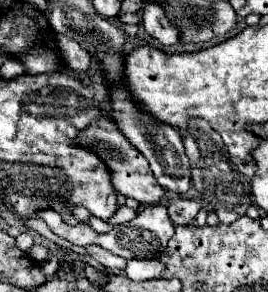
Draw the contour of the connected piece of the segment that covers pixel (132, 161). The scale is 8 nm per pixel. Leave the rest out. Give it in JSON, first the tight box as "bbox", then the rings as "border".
{"bbox":[80,118,166,206],"border":[[[100,118],[90,130],[86,130],[86,134],[82,134],[82,138],[80,138],[80,144],[90,146],[98,156],[102,156],[106,166],[110,166],[110,170],[112,170],[114,188],[120,194],[124,194],[126,198],[134,198],[140,204],[148,206],[148,204],[158,204],[162,200],[162,196],[166,194],[166,190],[162,186],[158,186],[146,158],[142,158],[142,154],[130,142],[126,142],[126,138],[120,134],[118,126],[110,118]]]}

